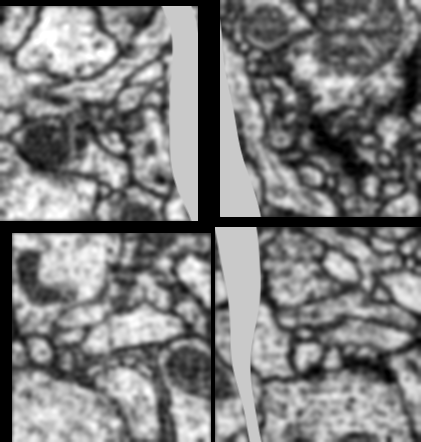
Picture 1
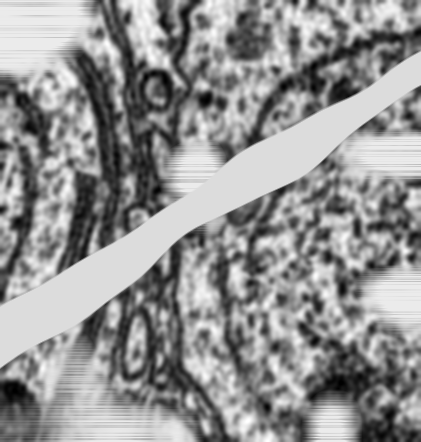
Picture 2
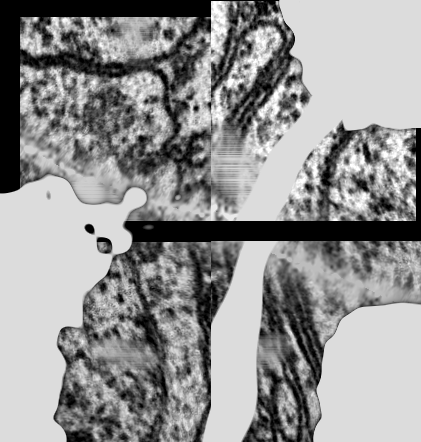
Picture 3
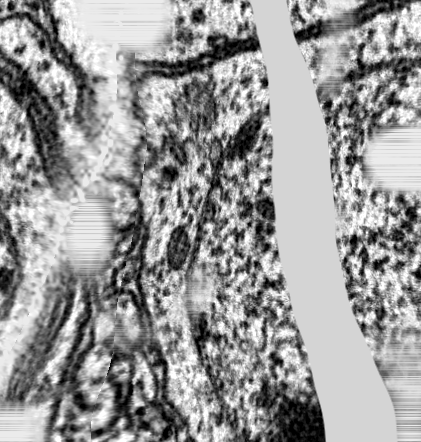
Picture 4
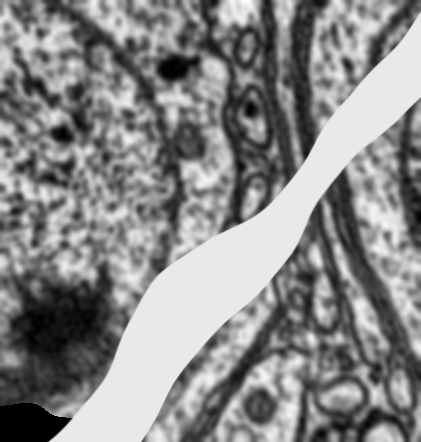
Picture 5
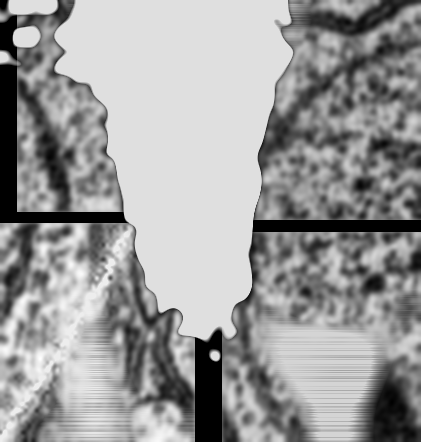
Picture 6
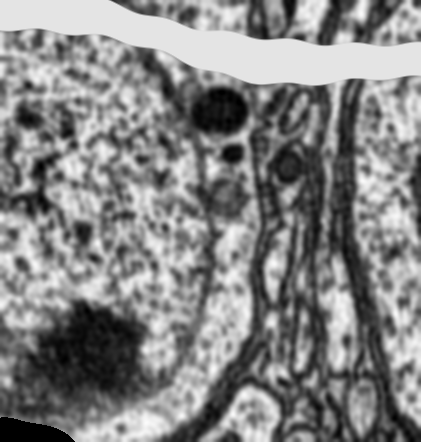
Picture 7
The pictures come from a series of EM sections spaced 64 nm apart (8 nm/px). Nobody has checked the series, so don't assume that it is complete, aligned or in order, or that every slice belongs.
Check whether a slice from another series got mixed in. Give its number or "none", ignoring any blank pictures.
1

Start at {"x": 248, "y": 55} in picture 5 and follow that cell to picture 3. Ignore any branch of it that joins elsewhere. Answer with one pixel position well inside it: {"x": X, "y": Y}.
{"x": 202, "y": 147}

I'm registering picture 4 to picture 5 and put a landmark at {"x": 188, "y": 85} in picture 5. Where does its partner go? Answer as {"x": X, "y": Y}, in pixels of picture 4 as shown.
{"x": 180, "y": 197}

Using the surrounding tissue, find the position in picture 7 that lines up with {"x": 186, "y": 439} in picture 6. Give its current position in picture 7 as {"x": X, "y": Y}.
{"x": 227, "y": 423}

